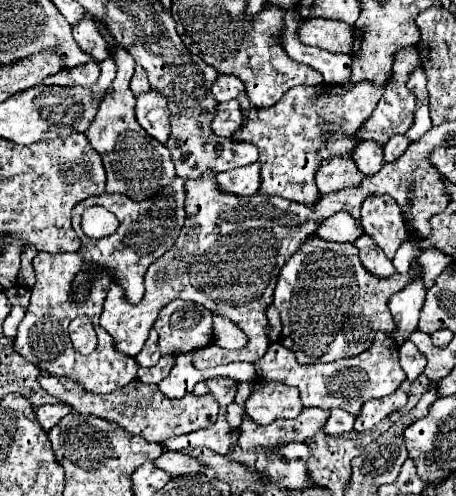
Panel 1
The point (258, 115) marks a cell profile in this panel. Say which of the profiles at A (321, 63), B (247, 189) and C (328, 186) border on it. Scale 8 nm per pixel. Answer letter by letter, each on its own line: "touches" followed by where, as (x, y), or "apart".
A: touches (333, 83)
B: touches (260, 175)
C: touches (319, 167)

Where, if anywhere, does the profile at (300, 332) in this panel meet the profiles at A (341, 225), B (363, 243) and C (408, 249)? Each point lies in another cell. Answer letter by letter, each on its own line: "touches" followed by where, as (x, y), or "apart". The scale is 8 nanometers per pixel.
A: touches (333, 240)
B: touches (366, 268)
C: touches (401, 272)

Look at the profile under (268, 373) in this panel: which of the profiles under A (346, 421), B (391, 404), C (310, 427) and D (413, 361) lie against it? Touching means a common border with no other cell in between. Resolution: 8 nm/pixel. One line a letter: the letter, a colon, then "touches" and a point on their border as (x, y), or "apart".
A: touches (343, 409)
B: touches (376, 398)
C: touches (317, 407)
D: touches (400, 363)

